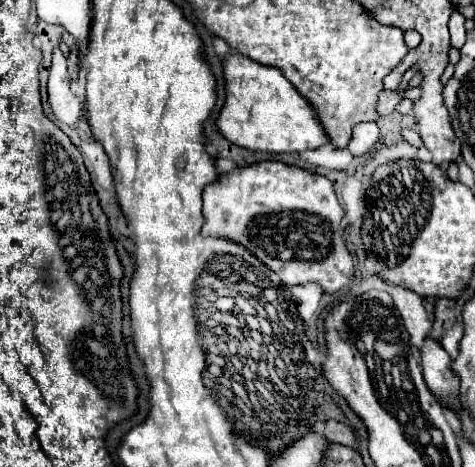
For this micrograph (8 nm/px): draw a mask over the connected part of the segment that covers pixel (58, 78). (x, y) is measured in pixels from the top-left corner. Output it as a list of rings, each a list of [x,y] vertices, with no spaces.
[[[60,48],[54,50],[54,58],[52,58],[52,68],[48,78],[48,102],[54,116],[68,126],[74,126],[82,116],[82,104],[70,90],[68,62]]]

